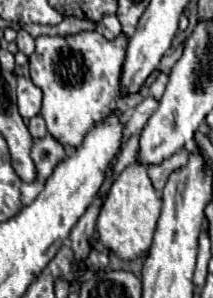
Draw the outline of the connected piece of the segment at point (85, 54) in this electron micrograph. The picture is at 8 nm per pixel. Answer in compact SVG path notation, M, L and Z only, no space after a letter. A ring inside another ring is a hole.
M78 32L76 36L38 36L36 52L30 56L30 78L44 92L42 98L42 118L46 120L48 132L66 148L78 148L88 134L88 130L100 124L108 114L120 112L138 106L146 96L152 82L158 78L158 70L154 70L140 92L122 94L122 64L126 58L128 36L120 34L114 40L106 40L98 32ZM64 58L82 58L80 72L58 74L58 62L68 62Z

